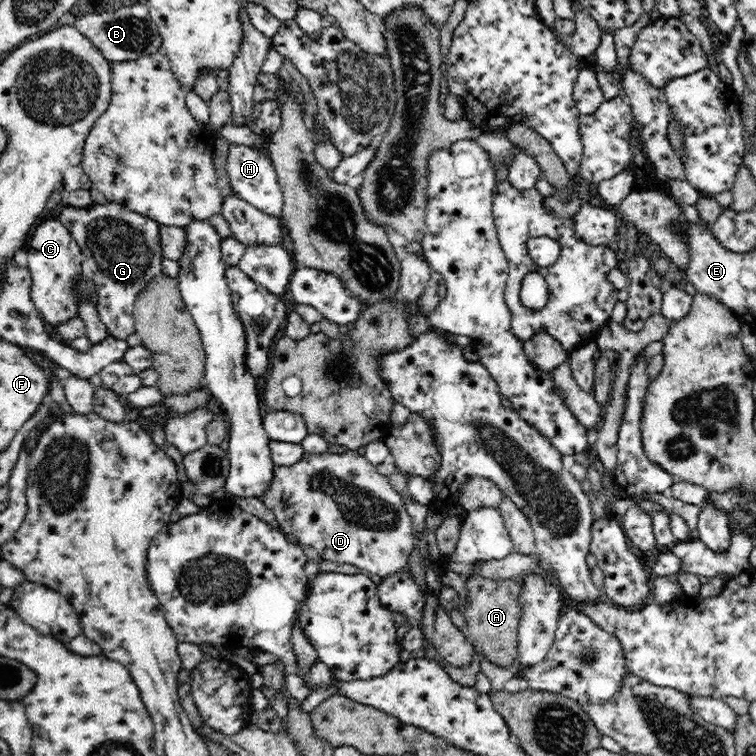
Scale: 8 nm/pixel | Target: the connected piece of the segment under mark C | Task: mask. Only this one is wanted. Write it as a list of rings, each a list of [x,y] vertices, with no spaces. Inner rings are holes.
[[[55,213],[41,218],[26,234],[22,248],[28,253],[31,299],[43,319],[58,326],[68,322],[70,318],[78,317],[78,299],[74,297],[72,282],[83,274],[83,254],[72,233],[55,217]]]

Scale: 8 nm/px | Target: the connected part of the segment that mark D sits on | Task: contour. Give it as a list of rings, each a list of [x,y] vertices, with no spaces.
[[[350,450],[340,454],[328,452],[324,452],[324,454],[305,453],[305,455],[302,456],[302,460],[299,460],[296,464],[290,465],[289,467],[279,467],[275,465],[273,471],[274,476],[272,483],[269,484],[269,488],[265,492],[265,498],[261,501],[266,505],[267,509],[270,509],[270,511],[274,513],[280,531],[285,534],[294,534],[301,546],[312,546],[312,548],[315,548],[316,552],[318,552],[324,561],[338,562],[338,564],[353,564],[361,568],[363,572],[378,574],[381,578],[406,571],[409,572],[409,554],[412,552],[412,549],[416,547],[415,535],[412,528],[412,517],[408,515],[408,511],[406,511],[404,507],[402,496],[390,485],[388,476],[380,474],[377,466],[368,462],[368,459],[366,459],[364,455],[359,455],[357,451]]]

